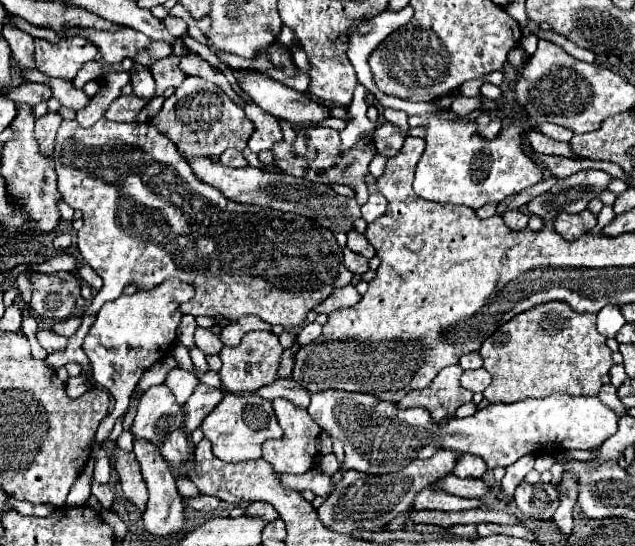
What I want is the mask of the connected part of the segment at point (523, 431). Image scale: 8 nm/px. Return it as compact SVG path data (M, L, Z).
M333 389L313 393L307 411L321 429L343 441L343 469L355 469L369 475L401 471L413 459L429 459L441 447L479 455L491 469L509 467L529 453L597 449L617 431L617 415L597 397L569 397L563 393L509 405L491 403L471 417L451 417L441 425L429 421L427 409L395 409L395 403L381 401L369 393Z

